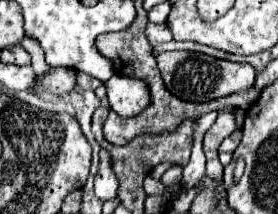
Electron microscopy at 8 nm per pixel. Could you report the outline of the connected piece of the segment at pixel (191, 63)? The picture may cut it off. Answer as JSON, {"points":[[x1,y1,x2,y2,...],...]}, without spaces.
{"points":[[160,52,156,56,160,76,164,80,164,86,182,100,192,102,208,102,218,96,228,96,238,90,248,90,254,86,256,74,250,64,236,64,226,60,216,60,206,54,196,52]]}

